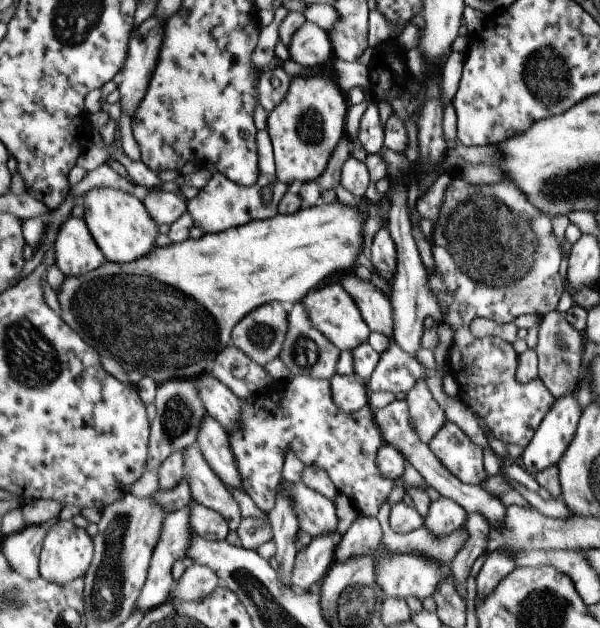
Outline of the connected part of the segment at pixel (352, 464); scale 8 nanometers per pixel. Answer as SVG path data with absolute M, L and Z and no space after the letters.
M307 374L298 375L297 377L292 377L290 380L287 380L286 387L282 389L282 393L280 393L280 397L277 397L276 402L270 400L268 395L269 393L266 393L261 397L254 396L252 398L242 400L240 402L242 415L240 415L240 421L238 421L238 425L236 425L236 431L227 433L228 443L231 444L230 451L232 451L232 455L234 455L236 468L238 469L240 480L242 481L242 489L244 489L244 492L252 500L254 505L265 513L274 507L274 491L276 490L276 485L278 485L279 481L281 480L281 469L282 463L284 461L284 455L286 455L286 453L292 453L292 455L294 455L298 461L302 462L302 464L312 465L312 467L316 467L317 469L324 471L328 479L330 479L330 483L332 483L332 486L334 489L336 489L336 492L339 495L345 495L350 503L354 505L354 508L359 515L375 517L377 510L381 507L383 501L387 499L389 493L391 492L391 488L395 480L382 477L382 475L380 475L380 471L378 471L376 468L377 448L380 447L382 439L378 429L376 429L376 424L374 423L374 419L372 417L372 410L370 410L368 405L362 407L362 409L358 409L358 411L352 414L344 414L343 412L340 412L332 402L329 381L326 379L312 379L312 377Z

